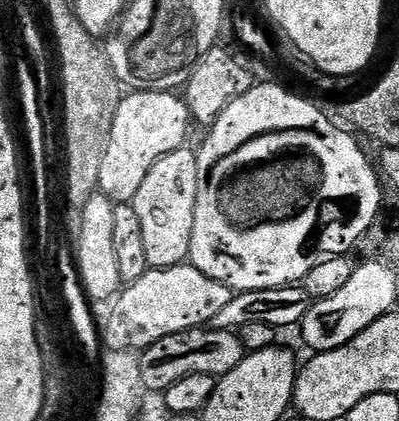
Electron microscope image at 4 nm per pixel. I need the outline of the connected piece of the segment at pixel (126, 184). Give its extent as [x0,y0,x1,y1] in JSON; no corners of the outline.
[99,91,192,204]

